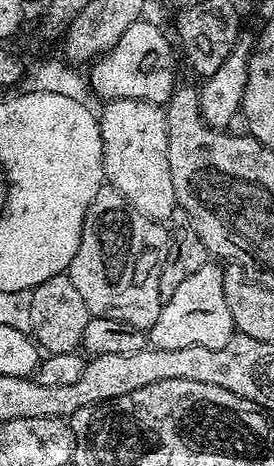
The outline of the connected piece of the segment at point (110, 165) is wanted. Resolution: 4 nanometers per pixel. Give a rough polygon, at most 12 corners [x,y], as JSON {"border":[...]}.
{"border":[[160,103],[98,115],[103,177],[137,212],[177,210]]}

